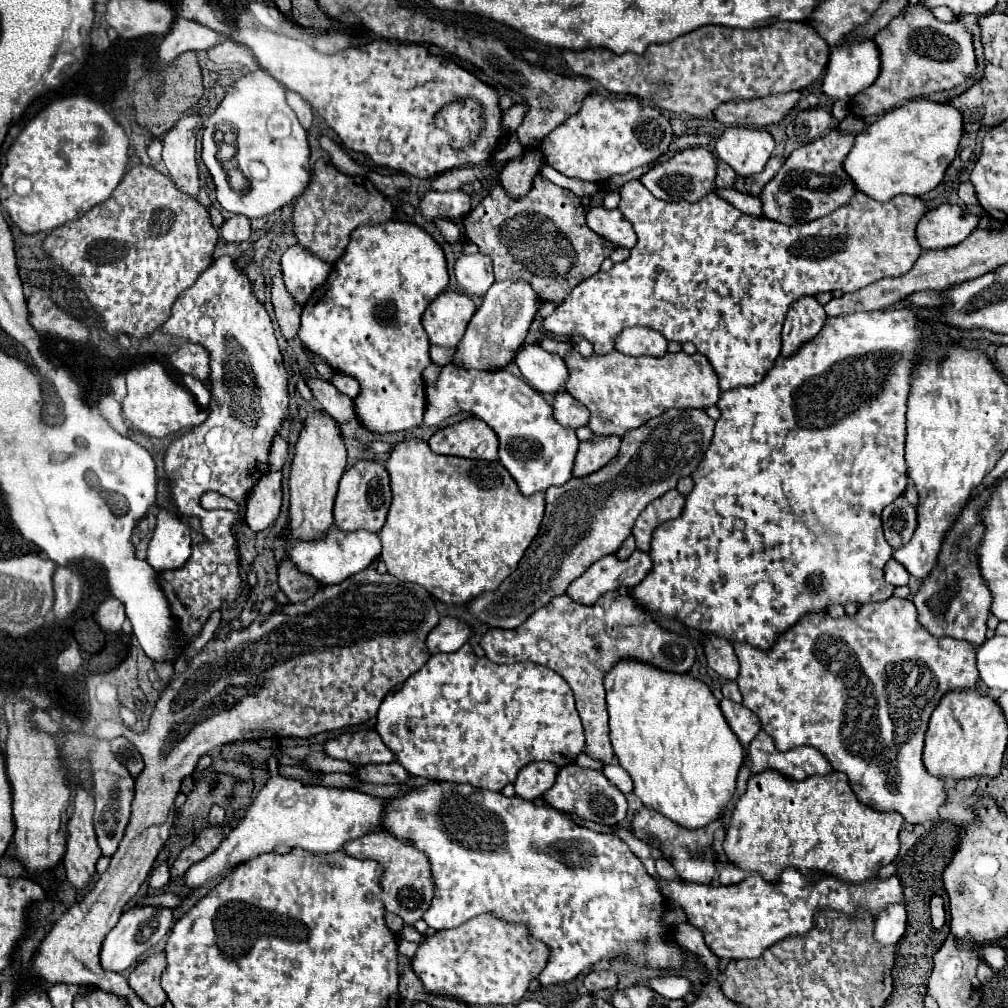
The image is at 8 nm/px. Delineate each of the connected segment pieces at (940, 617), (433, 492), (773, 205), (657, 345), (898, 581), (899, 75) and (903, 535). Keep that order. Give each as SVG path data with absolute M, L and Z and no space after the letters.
M986 490L980 494L980 498L964 506L952 530L948 530L932 574L922 580L920 590L912 596L912 602L918 610L918 622L936 638L950 636L956 640L966 640L972 646L980 646L986 640L986 620L990 614L992 594L980 576L980 568L976 566L974 548L980 544L980 538L984 534L984 526L980 526L980 518L976 516L976 512L988 496L990 492Z
M408 440L394 446L386 462L392 486L392 506L380 530L382 554L388 574L424 586L436 600L464 604L486 590L496 590L512 574L526 548L538 534L544 516L544 494L520 494L514 478L500 462L466 460L434 454L426 442Z
M830 130L812 144L794 150L760 194L762 216L774 222L800 226L844 206L856 192L850 176L842 170L844 154L850 152L852 144L854 144L852 134Z
M632 326L628 330L622 330L616 336L614 350L628 354L628 356L644 356L644 354L664 356L666 346L668 346L668 340L660 332L640 328L640 326Z
M890 558L884 566L884 576L892 586L906 586L910 574L904 570L904 566L900 566L900 562L896 562L894 558Z
M908 4L884 30L874 36L880 50L880 74L876 82L850 100L850 112L858 118L880 116L900 104L954 88L966 82L976 68L972 34L960 22L940 22L922 4Z
M900 496L882 512L882 524L888 544L892 548L900 548L916 530L916 508L904 496Z

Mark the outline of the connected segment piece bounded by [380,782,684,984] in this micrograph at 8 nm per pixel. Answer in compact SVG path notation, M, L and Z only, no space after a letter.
M428 782L424 786L416 786L406 794L398 794L392 798L384 800L384 810L386 816L380 822L380 828L388 834L392 834L394 838L402 840L402 842L410 842L412 846L416 846L416 850L424 852L430 866L432 866L432 882L434 882L434 898L430 904L430 910L424 912L424 922L434 928L434 930L446 930L452 926L460 926L462 922L478 916L478 914L494 914L502 920L510 920L510 922L526 922L532 936L546 942L550 946L550 960L548 966L544 968L544 972L540 974L540 984L556 984L556 982L568 982L574 980L586 966L596 964L600 960L608 960L610 956L624 956L630 962L636 964L644 964L650 970L654 970L656 974L660 974L662 970L670 970L670 968L680 968L684 962L684 950L676 944L664 942L664 936L670 934L670 926L666 926L660 918L666 910L666 902L658 890L658 882L648 876L646 868L642 866L642 862L630 852L630 848L626 846L624 840L620 840L614 834L600 834L594 832L586 826L576 824L568 814L558 812L556 808L550 806L538 806L534 802L526 802L518 796L506 798L502 792L492 792L492 790L484 790L484 788L476 788L470 784L456 784L456 782Z

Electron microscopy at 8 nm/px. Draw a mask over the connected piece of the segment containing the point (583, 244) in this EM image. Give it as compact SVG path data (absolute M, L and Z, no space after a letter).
M494 176L494 182L496 186L490 190L490 194L464 216L462 226L466 238L474 242L482 254L492 258L496 280L524 280L544 302L552 302L556 306L562 304L574 286L600 270L602 260L606 260L614 250L612 242L604 240L586 226L586 210L582 208L580 198L574 192L552 184L548 178L536 176L532 190L520 198L510 198L500 186L498 176Z

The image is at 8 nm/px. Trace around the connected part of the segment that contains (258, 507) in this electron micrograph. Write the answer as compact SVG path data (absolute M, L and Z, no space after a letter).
M268 472L260 478L260 482L256 482L252 494L248 494L246 526L252 532L266 530L278 518L282 506L280 480L282 480L280 472Z

